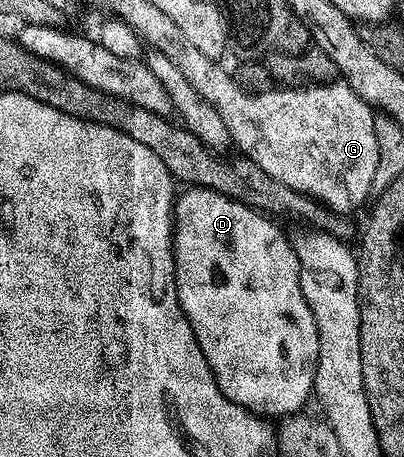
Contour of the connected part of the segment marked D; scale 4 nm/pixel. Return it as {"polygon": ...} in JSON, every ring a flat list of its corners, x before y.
{"polygon":[[184,187,178,193,175,202,175,214,173,217,175,285,177,286,179,301,183,307,183,313,189,318,189,326,193,326,193,334,201,346,201,354,205,354,205,362,209,362,221,394,225,394,225,398,229,398,234,404,239,404,245,409,247,409,247,368,255,368,255,360,259,360,259,364,271,364,271,368,275,368,275,364,279,364,279,368,287,368,287,360,279,360,279,356,311,356,311,360,317,360,319,357,317,322,311,316,309,302,305,302,305,294,301,292,299,259,295,253,295,245,289,239,289,236,286,236,274,222,276,223,270,215,252,208,249,204,242,204,232,196,226,196,212,188]]}

